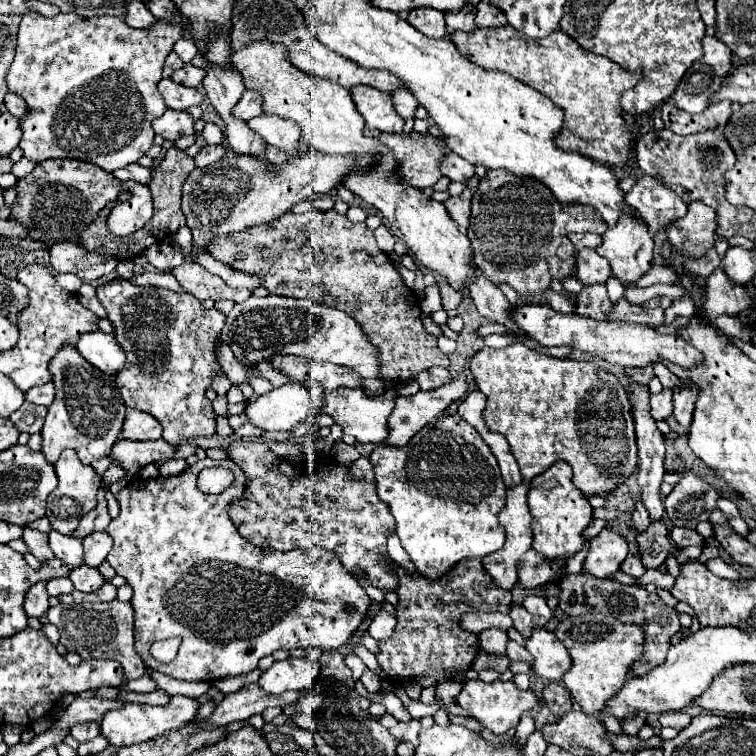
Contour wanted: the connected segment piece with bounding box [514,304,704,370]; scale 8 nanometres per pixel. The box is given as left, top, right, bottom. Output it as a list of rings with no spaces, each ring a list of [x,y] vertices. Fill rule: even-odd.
[[[526,304],[522,308],[514,310],[514,320],[518,320],[518,326],[540,342],[542,346],[568,346],[578,348],[582,352],[590,352],[598,358],[604,358],[610,364],[622,366],[622,368],[646,368],[654,366],[658,362],[672,362],[682,366],[684,370],[692,370],[704,362],[704,356],[690,346],[682,336],[678,334],[662,334],[656,328],[650,326],[636,326],[636,324],[622,324],[622,322],[606,322],[598,324],[596,320],[582,318],[578,314],[560,314],[552,308],[544,306],[532,306]]]

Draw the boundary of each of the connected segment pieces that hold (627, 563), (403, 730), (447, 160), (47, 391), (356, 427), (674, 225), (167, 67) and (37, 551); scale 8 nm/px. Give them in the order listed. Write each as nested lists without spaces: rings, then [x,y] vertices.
[[[636,550],[636,552],[630,552],[630,554],[626,556],[626,560],[620,564],[620,570],[626,572],[626,574],[630,574],[630,576],[634,576],[634,578],[642,576],[642,574],[646,572],[646,568],[644,568],[642,562],[640,562],[640,552],[638,552],[638,550]]]
[[[412,720],[412,722],[408,722],[408,724],[398,722],[394,728],[390,728],[390,734],[392,734],[398,742],[410,742],[412,746],[416,746],[418,732],[420,732],[420,722],[418,722],[418,720]]]
[[[446,152],[446,156],[440,160],[440,174],[450,180],[462,182],[474,174],[474,166],[466,160],[462,160],[458,154]]]
[[[42,384],[36,388],[30,388],[30,392],[26,392],[26,402],[32,404],[42,404],[42,406],[50,406],[54,400],[54,384]]]
[[[336,388],[334,392],[326,392],[326,400],[322,406],[322,412],[328,414],[344,434],[354,436],[358,442],[374,442],[380,444],[388,436],[386,420],[395,406],[398,396],[396,389],[388,388],[380,397],[366,396],[360,390],[348,390],[348,388]]]
[[[690,202],[686,216],[672,220],[666,230],[672,248],[690,260],[702,258],[714,246],[714,234],[716,212],[702,202]]]
[[[170,52],[168,56],[166,56],[166,62],[164,62],[164,68],[162,68],[162,76],[164,78],[170,78],[178,68],[182,68],[184,66],[184,62],[182,60],[178,60],[178,56],[174,54],[174,52]]]
[[[26,528],[24,534],[22,534],[22,540],[24,540],[24,544],[28,546],[28,552],[30,552],[32,556],[36,556],[40,562],[46,562],[46,560],[50,560],[50,558],[54,556],[54,554],[50,552],[48,536],[46,536],[44,532]]]

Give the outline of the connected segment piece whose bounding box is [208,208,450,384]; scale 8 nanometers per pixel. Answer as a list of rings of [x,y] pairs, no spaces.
[[[312,208],[306,214],[284,212],[280,218],[268,224],[246,228],[230,236],[214,238],[208,244],[208,252],[218,262],[234,270],[242,270],[242,272],[258,276],[262,286],[270,294],[306,298],[324,306],[344,310],[348,316],[352,316],[360,324],[362,332],[368,334],[368,342],[376,346],[380,378],[386,382],[402,384],[402,382],[414,380],[422,370],[428,370],[432,366],[442,366],[442,368],[450,366],[448,356],[436,344],[436,336],[428,334],[422,326],[420,300],[414,298],[412,290],[402,282],[402,276],[394,268],[392,260],[388,258],[388,254],[384,254],[378,248],[372,230],[364,222],[354,224],[346,216],[338,214],[334,208],[326,212]]]

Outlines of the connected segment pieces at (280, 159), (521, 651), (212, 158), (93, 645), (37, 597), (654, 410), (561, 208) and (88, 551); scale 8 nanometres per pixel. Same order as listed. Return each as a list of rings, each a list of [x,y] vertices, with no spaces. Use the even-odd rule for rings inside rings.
[[[266,146],[266,150],[264,150],[264,156],[266,156],[266,160],[268,162],[272,162],[272,164],[284,164],[286,160],[288,160],[288,156],[280,150],[280,148],[274,148],[274,146]]]
[[[508,642],[508,652],[506,652],[506,656],[510,658],[510,660],[522,660],[522,662],[526,662],[526,664],[530,664],[532,666],[532,658],[530,658],[530,652],[526,650],[526,648],[522,648],[522,646],[518,646],[516,642]]]
[[[206,144],[204,148],[200,148],[200,152],[194,156],[194,162],[198,168],[204,168],[208,164],[214,164],[216,160],[220,160],[224,156],[224,146],[210,146]]]
[[[98,602],[98,604],[58,604],[48,610],[48,620],[60,630],[60,642],[68,652],[76,652],[82,660],[102,658],[102,660],[118,660],[124,668],[128,680],[142,678],[146,674],[146,666],[142,658],[134,650],[134,608],[130,602]]]
[[[38,582],[34,588],[30,588],[30,592],[26,594],[26,600],[24,600],[24,610],[28,616],[32,618],[42,618],[46,614],[46,610],[50,608],[48,604],[48,592],[44,588],[46,582]]]
[[[672,390],[650,394],[650,416],[654,420],[666,420],[672,416]]]
[[[488,170],[472,196],[472,214],[468,240],[474,248],[474,262],[492,284],[512,286],[524,300],[534,300],[550,288],[552,280],[564,280],[576,274],[576,254],[568,240],[572,232],[604,234],[608,224],[588,204],[562,204],[542,182],[528,176],[514,176],[506,170]]]
[[[92,532],[82,540],[84,546],[84,564],[86,566],[100,566],[100,562],[106,560],[108,552],[112,550],[112,540],[106,532]]]

